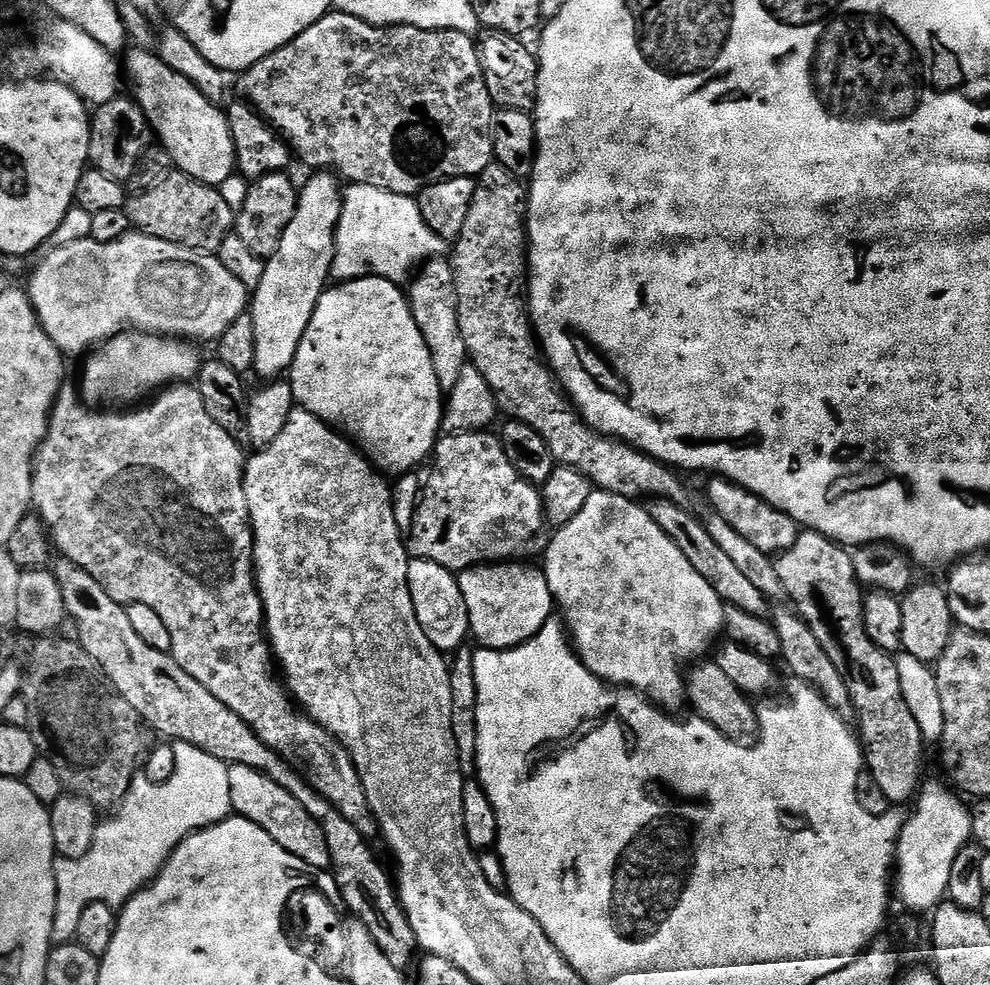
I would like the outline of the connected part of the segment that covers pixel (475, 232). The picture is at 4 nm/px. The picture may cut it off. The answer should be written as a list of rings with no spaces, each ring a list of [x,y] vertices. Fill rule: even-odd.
[[[494,162],[486,166],[478,178],[465,225],[454,241],[456,249],[450,252],[458,302],[458,330],[462,330],[462,342],[466,342],[470,363],[486,378],[497,409],[507,419],[526,422],[526,426],[538,430],[557,465],[565,464],[586,474],[593,489],[637,502],[651,498],[684,504],[688,492],[669,465],[615,436],[595,432],[552,375],[528,314],[526,192],[520,184],[521,181],[500,164]]]

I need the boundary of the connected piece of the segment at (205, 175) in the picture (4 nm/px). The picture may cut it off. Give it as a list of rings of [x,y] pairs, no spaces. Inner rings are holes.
[[[139,46],[122,60],[126,76],[136,87],[134,99],[144,111],[149,129],[160,141],[173,165],[179,171],[192,176],[198,182],[219,186],[236,172],[234,138],[230,138],[230,126],[225,109],[220,104],[211,104],[196,89],[188,78],[182,78],[155,52]],[[128,67],[128,68],[127,68]]]

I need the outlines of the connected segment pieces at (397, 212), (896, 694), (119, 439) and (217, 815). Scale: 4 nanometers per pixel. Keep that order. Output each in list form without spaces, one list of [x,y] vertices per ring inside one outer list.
[[[348,184],[343,194],[344,205],[336,227],[336,252],[331,275],[333,281],[377,276],[403,285],[424,261],[445,255],[446,241],[434,234],[430,226],[426,226],[426,218],[422,218],[413,197],[365,184]]]
[[[804,530],[794,544],[785,552],[779,553],[774,561],[787,595],[792,600],[796,599],[801,604],[799,605],[801,609],[824,608],[837,638],[840,639],[841,646],[844,647],[844,656],[848,659],[848,665],[845,663],[842,671],[850,690],[850,702],[856,711],[855,723],[860,724],[858,739],[862,745],[867,771],[871,772],[874,780],[878,782],[882,794],[886,794],[889,805],[904,804],[908,799],[909,803],[922,788],[920,771],[924,768],[926,741],[922,730],[918,730],[918,722],[914,722],[914,714],[910,714],[910,706],[906,706],[906,698],[902,698],[902,682],[898,678],[898,666],[893,653],[884,652],[878,646],[874,646],[874,642],[870,642],[870,634],[866,634],[865,593],[862,591],[862,585],[856,581],[851,551],[822,534]]]
[[[181,382],[171,385],[159,393],[155,398],[149,399],[143,406],[135,410],[97,410],[89,406],[82,399],[81,393],[76,392],[71,386],[60,389],[56,405],[52,407],[52,417],[48,423],[48,433],[42,442],[42,446],[36,451],[36,463],[32,469],[32,502],[35,511],[41,520],[44,521],[45,528],[50,533],[50,539],[55,551],[63,559],[74,562],[86,574],[90,574],[100,583],[102,590],[114,598],[114,602],[123,604],[141,604],[150,606],[150,610],[155,610],[158,618],[162,618],[166,630],[170,630],[170,642],[172,643],[171,656],[176,659],[178,666],[190,674],[190,678],[195,678],[197,682],[202,682],[222,706],[226,706],[270,750],[274,750],[282,759],[291,764],[297,772],[303,776],[304,781],[326,802],[330,802],[358,830],[363,836],[375,837],[378,832],[378,825],[375,816],[372,815],[372,808],[366,798],[366,790],[362,786],[362,778],[352,761],[352,755],[338,743],[334,737],[326,731],[318,722],[314,722],[308,713],[301,710],[296,701],[292,699],[285,681],[278,675],[277,665],[266,635],[266,625],[264,622],[264,603],[260,597],[260,591],[256,589],[256,565],[252,562],[254,554],[254,538],[252,537],[252,523],[250,522],[250,510],[246,506],[246,490],[244,489],[244,465],[246,463],[246,452],[243,452],[241,441],[230,438],[214,418],[210,418],[210,413],[206,410],[206,402],[202,402],[202,394],[199,387],[192,382]]]
[[[181,740],[174,744],[174,774],[161,784],[147,780],[143,774],[133,780],[126,798],[115,809],[108,821],[97,823],[94,846],[82,858],[77,860],[56,861],[56,885],[58,886],[58,902],[56,903],[56,917],[52,938],[56,944],[66,944],[76,939],[78,918],[82,910],[90,906],[90,902],[106,902],[113,906],[123,906],[130,897],[141,892],[148,884],[156,879],[156,875],[163,870],[172,852],[192,832],[201,832],[211,824],[217,824],[233,815],[230,802],[230,774],[229,765],[224,764],[214,754],[206,754],[206,750],[198,750],[198,746],[190,746]]]

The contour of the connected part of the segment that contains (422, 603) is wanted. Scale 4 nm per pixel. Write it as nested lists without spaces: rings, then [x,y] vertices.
[[[412,558],[408,562],[408,585],[410,598],[414,602],[414,614],[418,614],[418,626],[426,630],[426,638],[434,642],[437,650],[452,654],[456,649],[465,647],[467,640],[464,639],[470,636],[468,607],[459,579],[452,571],[438,566],[438,562]]]

